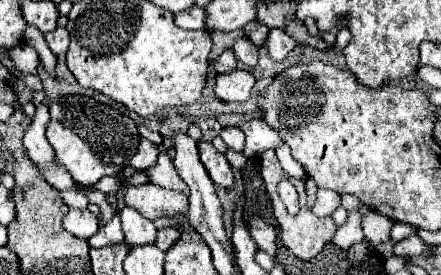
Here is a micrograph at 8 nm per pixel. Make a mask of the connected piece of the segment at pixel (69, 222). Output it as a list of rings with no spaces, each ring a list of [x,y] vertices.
[[[69,210],[69,214],[63,218],[63,228],[71,232],[77,238],[91,238],[99,226],[97,226],[97,216],[91,214],[89,210]]]

